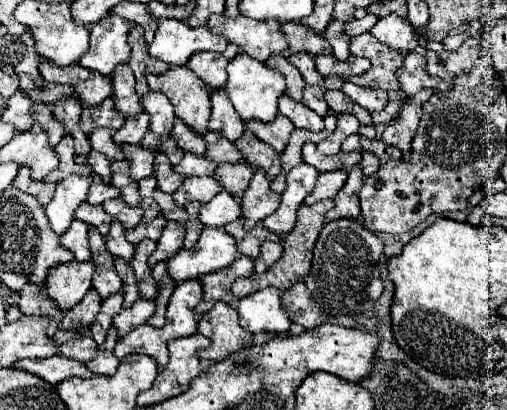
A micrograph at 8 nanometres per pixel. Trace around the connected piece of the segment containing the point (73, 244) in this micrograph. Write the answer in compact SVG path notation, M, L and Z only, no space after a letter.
M73 221L71 227L61 235L59 245L75 255L75 261L89 261L91 253L87 249L87 225L83 221Z

